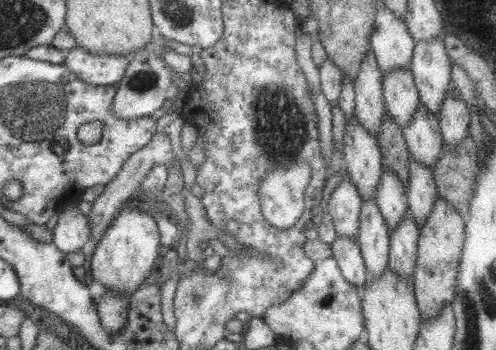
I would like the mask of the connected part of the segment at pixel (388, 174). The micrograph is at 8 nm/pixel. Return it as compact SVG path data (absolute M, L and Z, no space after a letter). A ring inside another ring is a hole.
M384 171L377 185L375 200L387 226L389 226L389 235L397 228L401 218L409 214L408 197L405 184L401 178L393 171Z

